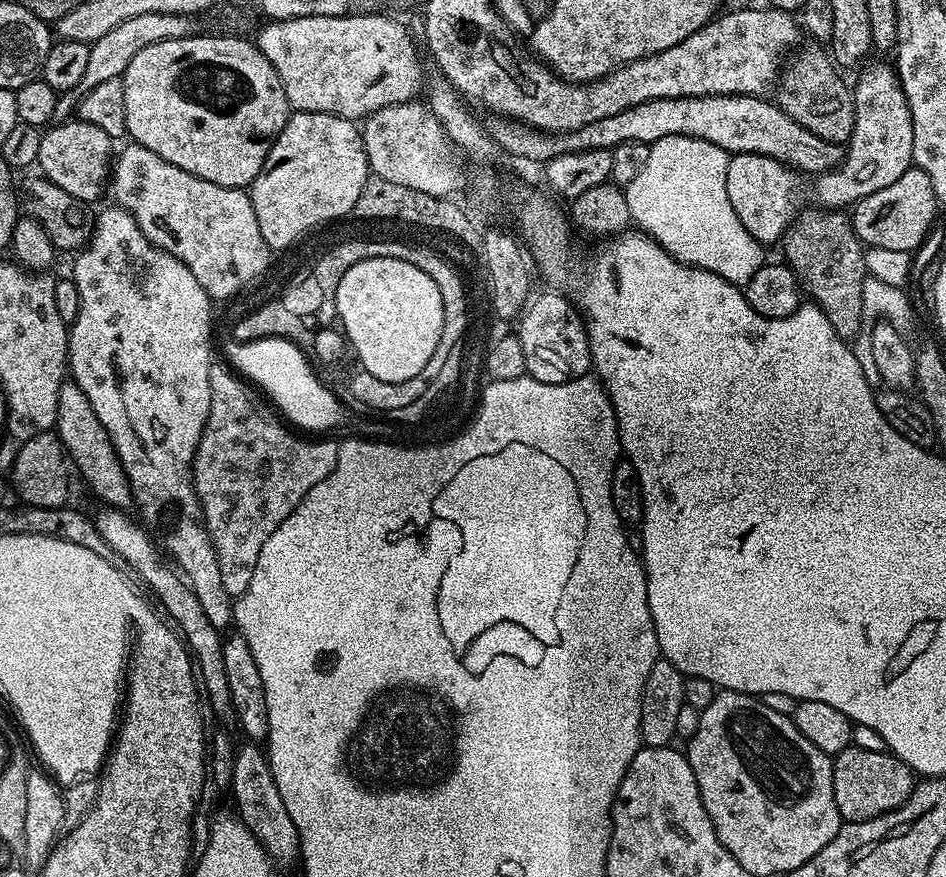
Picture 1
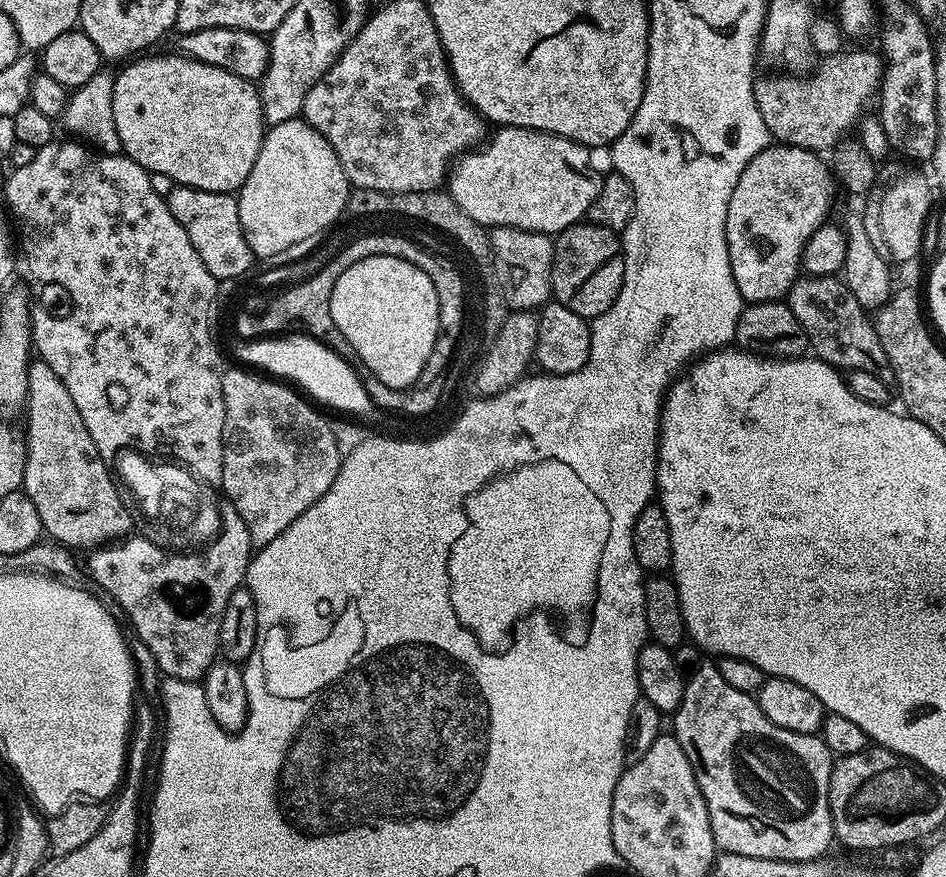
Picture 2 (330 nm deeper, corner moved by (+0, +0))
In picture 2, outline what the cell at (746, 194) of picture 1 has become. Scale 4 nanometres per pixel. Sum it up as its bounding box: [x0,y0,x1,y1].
[726,142,834,304]

